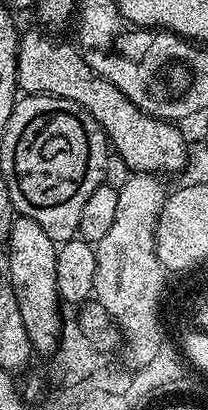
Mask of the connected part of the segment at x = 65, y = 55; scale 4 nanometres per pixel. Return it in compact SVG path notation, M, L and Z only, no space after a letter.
M25 30L20 37L16 85L21 92L39 95L41 92L69 99L90 113L110 140L110 147L126 161L132 173L155 173L169 177L188 163L188 143L175 122L155 119L146 114L134 101L130 101L120 89L110 85L106 77L92 70L90 64L75 46L55 43L43 35L45 32Z

